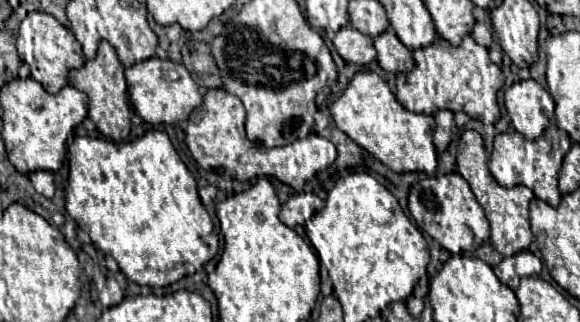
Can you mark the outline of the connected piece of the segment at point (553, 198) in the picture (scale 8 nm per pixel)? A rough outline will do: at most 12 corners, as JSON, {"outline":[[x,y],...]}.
{"outline":[[556,126],[536,140],[494,138],[490,172],[558,206],[564,152]]}

